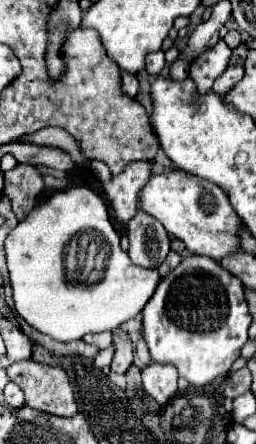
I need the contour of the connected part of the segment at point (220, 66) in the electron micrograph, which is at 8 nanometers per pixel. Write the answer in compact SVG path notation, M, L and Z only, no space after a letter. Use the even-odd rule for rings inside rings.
M220 40L214 48L204 52L196 62L190 66L190 78L196 84L200 94L206 94L212 88L212 82L226 70L232 50L224 40Z

